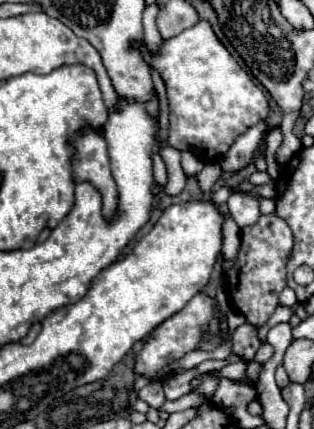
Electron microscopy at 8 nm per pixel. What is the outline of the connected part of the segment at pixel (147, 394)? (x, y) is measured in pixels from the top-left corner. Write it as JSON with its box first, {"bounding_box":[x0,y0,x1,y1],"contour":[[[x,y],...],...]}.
{"bounding_box":[138,381,164,409],"contour":[[[158,381],[158,383],[150,383],[150,385],[142,387],[142,389],[138,391],[138,397],[140,397],[140,399],[144,399],[144,401],[146,401],[150,407],[154,407],[154,409],[160,409],[160,407],[164,405],[162,383]]]}

